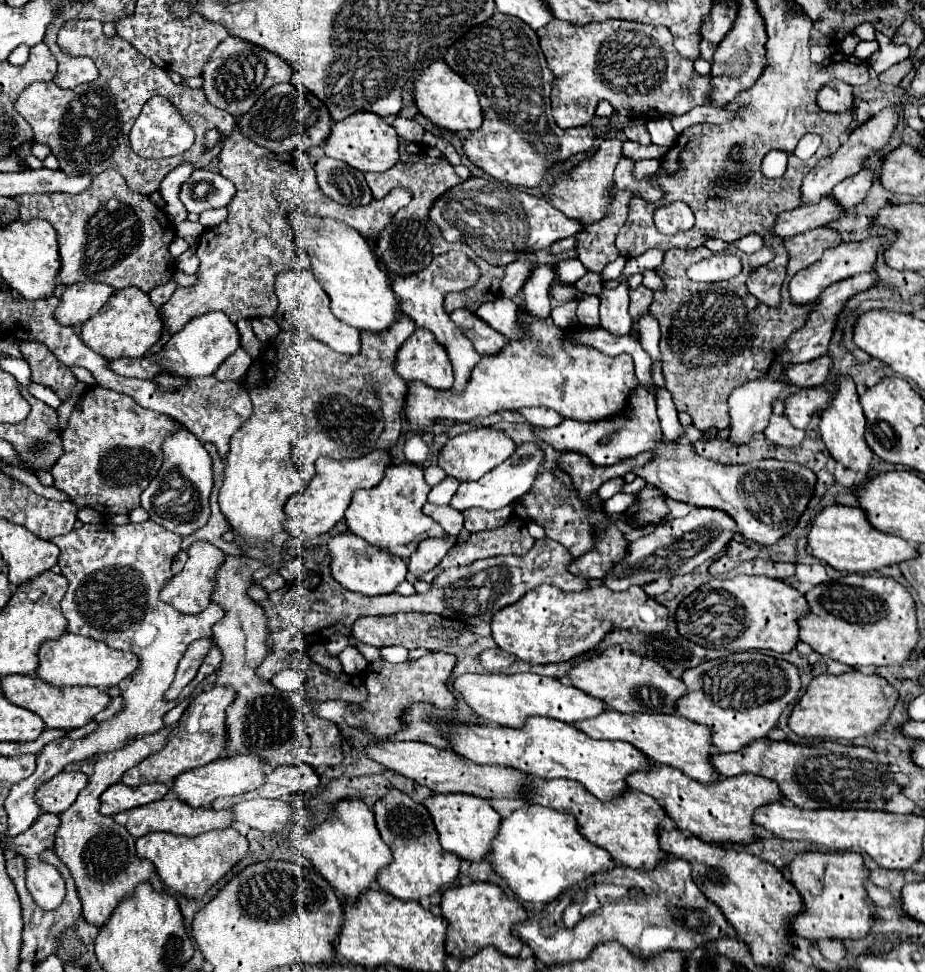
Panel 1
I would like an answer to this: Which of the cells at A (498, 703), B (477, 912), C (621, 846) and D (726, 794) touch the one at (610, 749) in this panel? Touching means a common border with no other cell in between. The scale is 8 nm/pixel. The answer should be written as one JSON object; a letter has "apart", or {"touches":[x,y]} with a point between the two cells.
{"A":{"touches":[526,721]},"B":"apart","C":{"touches":[583,787]},"D":{"touches":[634,773]}}

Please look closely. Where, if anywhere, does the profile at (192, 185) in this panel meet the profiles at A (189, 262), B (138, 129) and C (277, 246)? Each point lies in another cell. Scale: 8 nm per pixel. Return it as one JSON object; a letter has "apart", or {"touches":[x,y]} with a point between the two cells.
{"A":"apart","B":"apart","C":{"touches":[230,182]}}

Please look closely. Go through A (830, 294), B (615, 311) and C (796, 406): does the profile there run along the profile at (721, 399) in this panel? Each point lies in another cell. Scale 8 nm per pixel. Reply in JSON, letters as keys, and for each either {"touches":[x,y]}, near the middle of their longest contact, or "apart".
{"A":{"touches":[791,335]},"B":"apart","C":"apart"}

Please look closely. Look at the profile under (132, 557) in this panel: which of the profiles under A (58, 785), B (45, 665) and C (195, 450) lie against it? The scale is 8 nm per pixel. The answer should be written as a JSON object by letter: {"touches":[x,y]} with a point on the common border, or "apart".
{"A":{"touches":[39,788]},"B":{"touches":[110,647]},"C":{"touches":[165,527]}}

